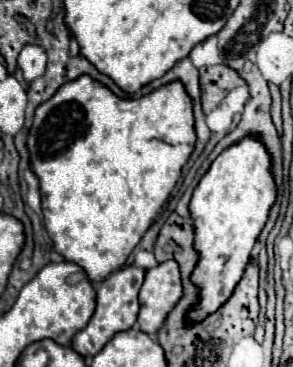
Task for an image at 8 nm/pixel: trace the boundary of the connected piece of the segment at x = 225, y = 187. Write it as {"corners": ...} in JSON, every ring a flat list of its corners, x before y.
{"corners":[[248,134,234,146,226,148,210,164,190,202,190,214,196,220,194,246,200,254,198,270,194,270,194,282,198,282,198,288,202,290,202,302,198,302,194,318,212,314,232,294,244,274,252,246,268,220,274,200,276,182,272,176,272,156,260,136]]}

